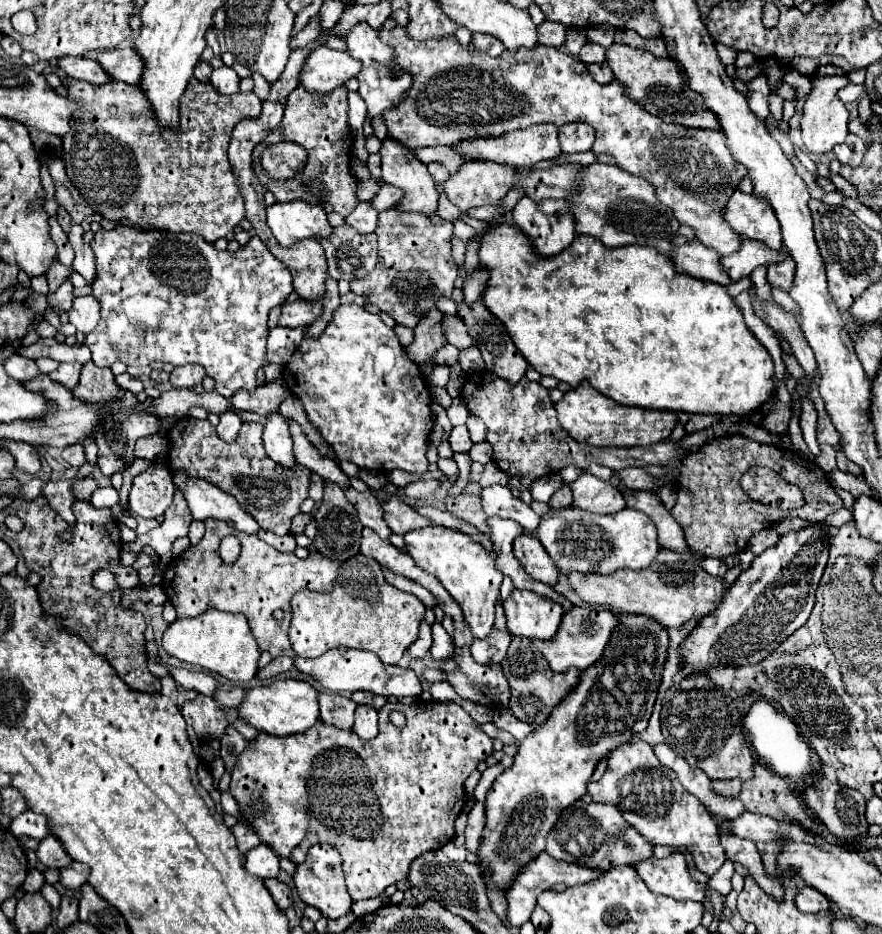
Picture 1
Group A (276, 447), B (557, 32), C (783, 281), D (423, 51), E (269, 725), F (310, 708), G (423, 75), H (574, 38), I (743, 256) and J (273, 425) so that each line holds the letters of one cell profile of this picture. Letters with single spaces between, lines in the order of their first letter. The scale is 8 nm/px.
A J
B
C
D G
E F
H
I

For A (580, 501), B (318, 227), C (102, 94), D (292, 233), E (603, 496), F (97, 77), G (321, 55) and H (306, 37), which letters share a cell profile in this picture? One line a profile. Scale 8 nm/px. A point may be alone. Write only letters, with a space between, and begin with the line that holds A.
A E
B D
C
F
G
H

